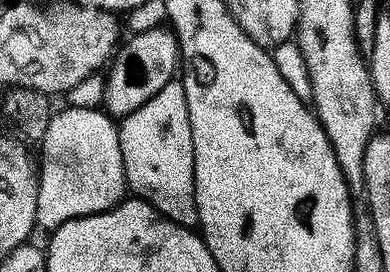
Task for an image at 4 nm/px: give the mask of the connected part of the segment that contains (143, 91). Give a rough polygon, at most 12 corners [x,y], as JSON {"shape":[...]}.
{"shape":[[170,28],[118,46],[102,108],[115,119],[149,103],[181,65]]}

